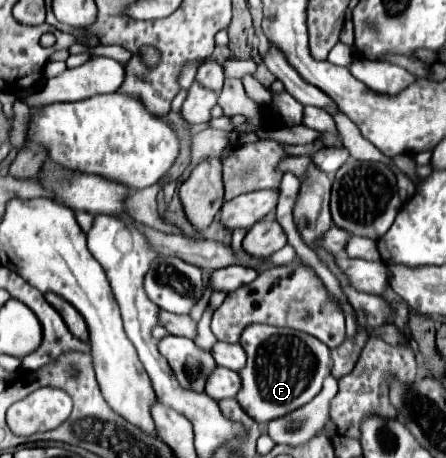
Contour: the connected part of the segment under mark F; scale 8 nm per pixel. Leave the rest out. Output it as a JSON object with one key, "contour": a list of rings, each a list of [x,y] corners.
{"contour":[[[251,324],[243,330],[239,344],[247,352],[247,366],[241,370],[241,390],[237,394],[237,402],[249,416],[285,416],[305,402],[313,400],[323,386],[323,380],[331,374],[331,352],[329,348],[319,342],[315,336],[309,336],[305,332],[297,332],[291,328],[275,328],[267,324]]]}

